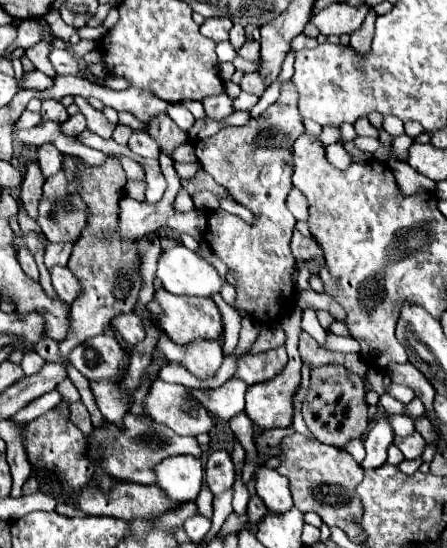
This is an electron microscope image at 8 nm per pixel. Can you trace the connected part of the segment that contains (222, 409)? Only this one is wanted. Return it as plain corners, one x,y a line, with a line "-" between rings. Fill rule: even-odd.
230,378
226,384
214,390
186,389
208,408
210,414
218,416
220,420
230,420
244,410
248,384
240,378

